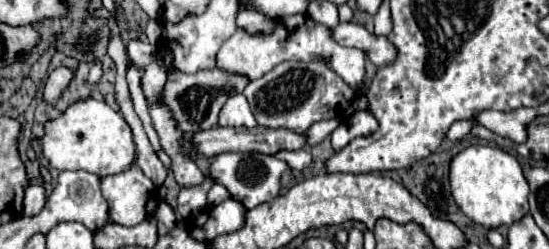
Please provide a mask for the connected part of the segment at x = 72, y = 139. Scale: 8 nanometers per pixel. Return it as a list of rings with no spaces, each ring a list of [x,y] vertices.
[[[79,100],[57,120],[45,124],[43,156],[55,170],[87,170],[99,178],[127,172],[135,162],[135,142],[125,118],[103,100]]]

